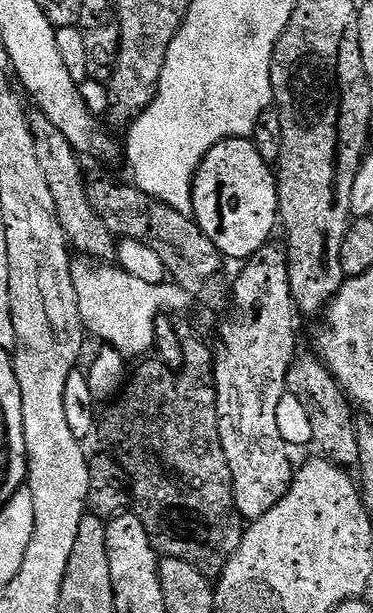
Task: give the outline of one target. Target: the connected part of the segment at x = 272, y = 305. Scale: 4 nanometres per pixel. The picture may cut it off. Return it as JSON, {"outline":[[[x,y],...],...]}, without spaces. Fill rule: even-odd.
{"outline":[[[268,243],[263,248],[258,249],[252,257],[248,257],[243,269],[239,273],[239,278],[233,281],[233,301],[235,297],[235,318],[227,321],[220,327],[219,333],[223,336],[223,346],[217,349],[217,356],[213,361],[213,372],[215,375],[215,394],[217,395],[217,419],[219,420],[219,438],[221,439],[221,447],[225,451],[225,459],[229,459],[229,471],[233,471],[233,495],[237,503],[237,511],[244,519],[254,519],[265,515],[273,507],[277,507],[277,503],[281,503],[281,499],[291,489],[293,480],[293,465],[291,469],[291,453],[292,450],[285,443],[285,439],[281,439],[281,430],[277,427],[277,403],[281,403],[281,399],[287,392],[287,372],[292,363],[294,363],[297,350],[295,344],[299,341],[299,329],[295,326],[295,317],[297,318],[297,310],[295,308],[295,300],[291,294],[289,287],[289,267],[287,266],[287,250],[282,244]]]}

